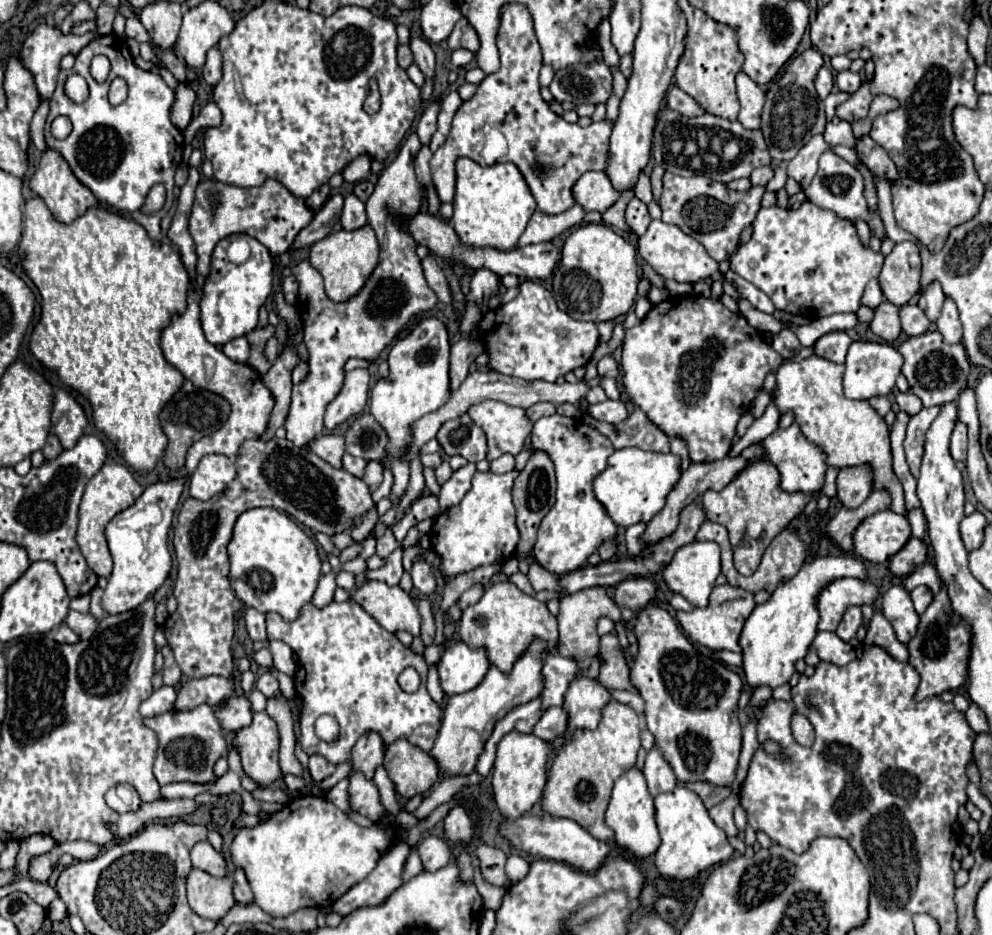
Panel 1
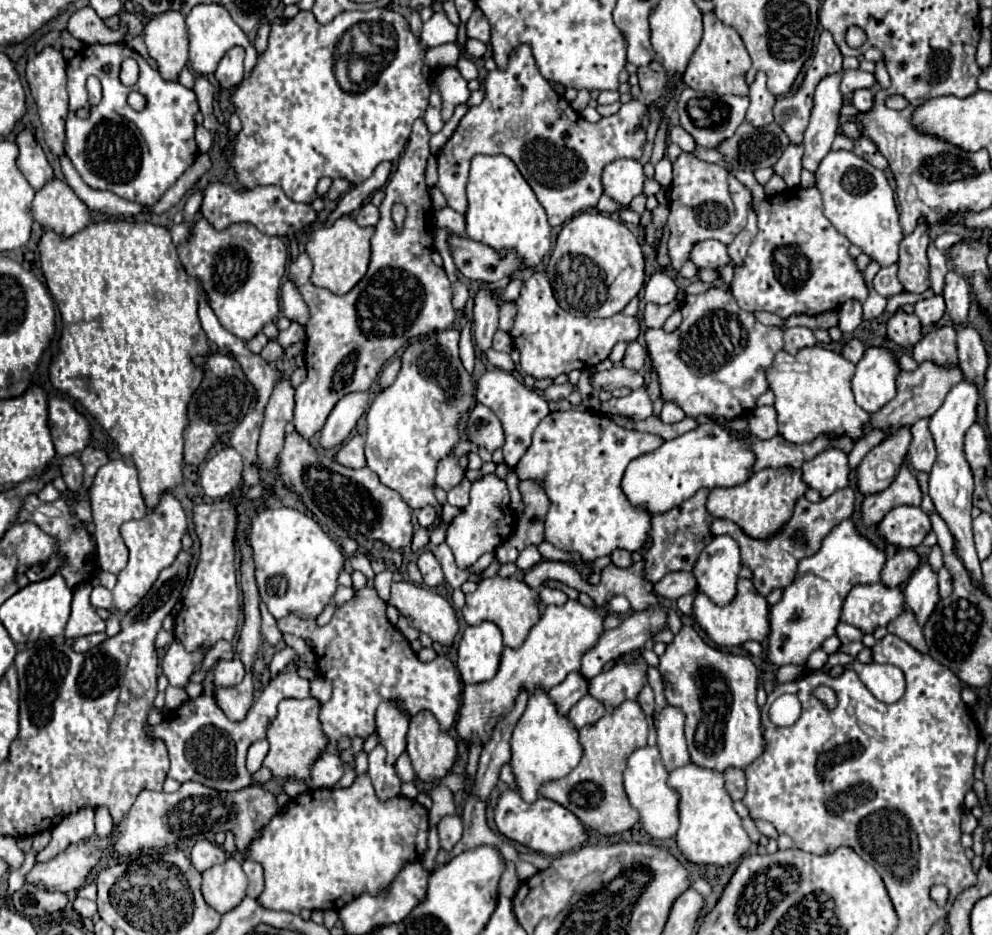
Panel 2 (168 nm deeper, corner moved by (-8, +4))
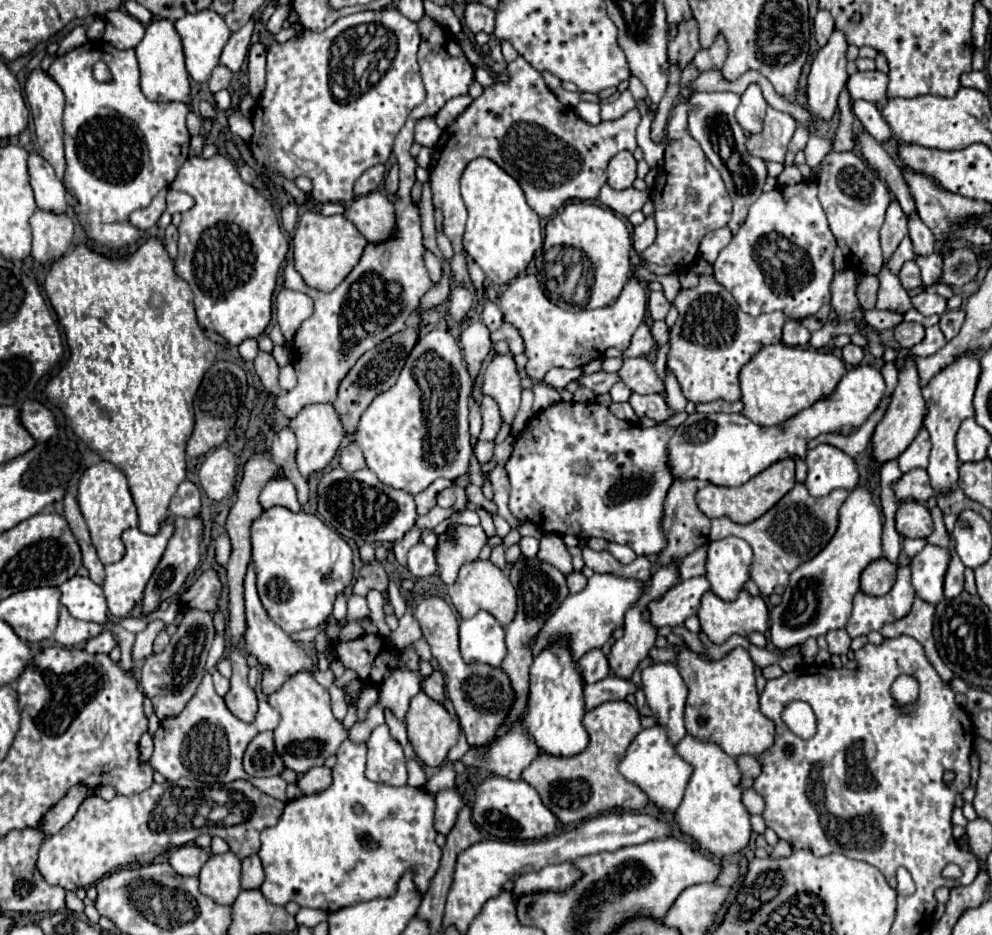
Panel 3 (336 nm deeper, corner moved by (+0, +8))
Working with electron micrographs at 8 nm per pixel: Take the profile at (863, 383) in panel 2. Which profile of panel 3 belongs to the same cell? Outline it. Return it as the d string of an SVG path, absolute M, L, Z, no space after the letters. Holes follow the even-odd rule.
M866 364L850 368L836 390L810 408L798 412L778 426L758 426L742 414L690 414L686 422L676 428L670 442L670 466L674 478L698 478L718 486L740 486L768 466L786 458L804 460L808 442L820 434L852 434L878 408L886 384L882 374Z

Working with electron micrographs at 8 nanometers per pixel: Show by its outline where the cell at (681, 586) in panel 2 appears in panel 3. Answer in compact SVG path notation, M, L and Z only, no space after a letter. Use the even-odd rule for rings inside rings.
M708 542L682 560L682 564L680 564L682 580L706 574L706 552L708 552Z

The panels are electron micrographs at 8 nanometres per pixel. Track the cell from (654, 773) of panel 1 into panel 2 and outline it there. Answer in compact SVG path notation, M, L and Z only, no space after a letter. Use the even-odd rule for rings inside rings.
M666 706L660 714L658 750L662 756L662 764L668 772L690 762L688 748L684 742L684 714L674 706Z

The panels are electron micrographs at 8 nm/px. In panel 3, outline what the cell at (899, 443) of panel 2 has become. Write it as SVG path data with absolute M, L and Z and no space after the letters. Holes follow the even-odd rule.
M906 360L902 364L902 368L898 370L898 386L892 394L892 400L886 408L884 418L878 422L874 434L872 434L872 452L874 452L874 464L880 466L886 460L898 458L910 444L912 440L918 436L922 422L928 414L924 396L922 396L922 386L920 386L920 376L918 376L918 368L914 360Z

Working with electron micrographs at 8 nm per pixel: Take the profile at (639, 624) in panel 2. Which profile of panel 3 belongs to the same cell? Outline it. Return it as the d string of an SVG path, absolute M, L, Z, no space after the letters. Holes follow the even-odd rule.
M696 576L684 580L680 586L668 590L660 602L656 602L656 626L680 626L686 618L694 616L700 608L700 598L710 590L710 582L706 576Z

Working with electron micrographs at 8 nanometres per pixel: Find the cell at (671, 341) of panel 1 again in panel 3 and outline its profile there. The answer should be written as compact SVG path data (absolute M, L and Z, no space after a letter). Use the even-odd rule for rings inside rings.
M700 276L696 288L680 290L674 306L678 308L678 320L670 334L672 350L666 366L676 374L684 396L694 404L718 398L728 402L740 400L740 368L762 346L778 344L782 340L782 326L786 322L784 314L772 312L760 314L758 318L744 314L732 294L718 284L714 276Z

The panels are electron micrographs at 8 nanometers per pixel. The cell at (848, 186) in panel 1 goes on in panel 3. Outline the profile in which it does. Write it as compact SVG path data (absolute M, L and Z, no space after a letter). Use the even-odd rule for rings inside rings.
M830 152L822 160L822 172L816 180L818 196L824 206L826 218L830 222L832 234L838 240L838 246L846 258L850 270L860 276L878 274L882 268L882 254L880 254L880 240L878 232L884 222L886 208L890 206L890 190L886 184L874 174L874 170L856 154L852 152Z

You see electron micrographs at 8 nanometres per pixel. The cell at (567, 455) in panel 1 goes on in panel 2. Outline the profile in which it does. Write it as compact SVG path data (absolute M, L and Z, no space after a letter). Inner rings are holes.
M550 412L536 428L528 452L514 468L518 478L542 478L550 498L544 540L558 550L578 554L584 564L608 556L616 548L640 550L648 540L650 514L630 506L620 490L622 474L632 458L654 450L664 440L654 434L626 430L600 412Z

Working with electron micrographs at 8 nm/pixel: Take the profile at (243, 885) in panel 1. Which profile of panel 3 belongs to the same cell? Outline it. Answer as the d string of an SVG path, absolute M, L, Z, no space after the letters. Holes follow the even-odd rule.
M248 856L242 860L242 888L244 890L254 890L260 888L264 882L264 870L262 870L262 862L260 858Z

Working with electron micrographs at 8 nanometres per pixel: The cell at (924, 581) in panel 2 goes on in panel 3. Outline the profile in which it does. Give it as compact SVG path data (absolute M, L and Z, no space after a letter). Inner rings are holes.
M926 544L920 554L912 558L912 584L916 594L926 602L938 604L944 600L944 576L952 558L952 548Z

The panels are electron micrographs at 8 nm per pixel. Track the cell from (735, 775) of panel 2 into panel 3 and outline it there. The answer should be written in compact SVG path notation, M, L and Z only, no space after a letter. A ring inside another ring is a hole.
M740 756L738 758L738 766L740 766L740 772L742 772L742 784L744 784L744 788L752 788L754 780L762 772L762 764L758 762L756 756Z

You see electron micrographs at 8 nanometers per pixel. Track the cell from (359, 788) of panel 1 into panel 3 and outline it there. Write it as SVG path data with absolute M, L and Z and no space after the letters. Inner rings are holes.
M386 724L378 726L368 738L366 778L390 786L404 786L408 780L404 750L392 738L390 728Z

